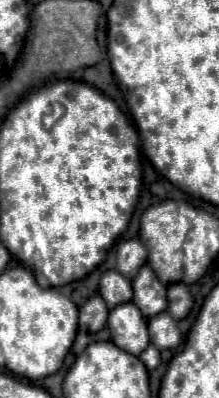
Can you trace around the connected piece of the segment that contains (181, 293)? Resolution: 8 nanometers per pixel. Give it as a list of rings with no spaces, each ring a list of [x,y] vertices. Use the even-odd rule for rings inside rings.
[[[171,284],[169,292],[167,292],[167,298],[169,298],[169,308],[167,310],[175,316],[175,320],[183,320],[191,312],[193,298],[191,298],[191,292],[185,284]]]

